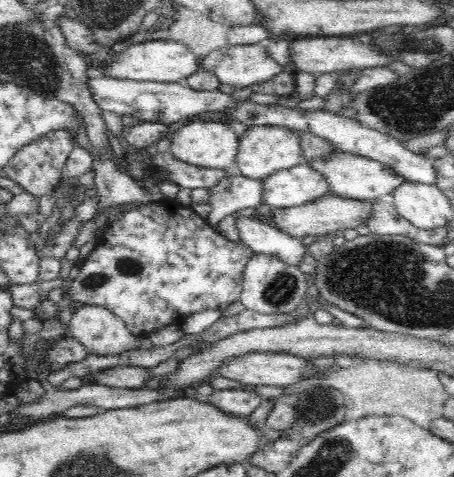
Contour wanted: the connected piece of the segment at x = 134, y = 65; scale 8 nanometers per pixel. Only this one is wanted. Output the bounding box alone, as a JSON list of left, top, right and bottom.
[100,40,201,82]

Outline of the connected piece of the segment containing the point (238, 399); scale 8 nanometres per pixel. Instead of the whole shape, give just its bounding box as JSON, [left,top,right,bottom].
[203,389,263,417]

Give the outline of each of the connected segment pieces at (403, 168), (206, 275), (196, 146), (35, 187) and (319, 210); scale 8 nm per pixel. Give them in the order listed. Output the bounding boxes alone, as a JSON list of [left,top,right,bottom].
[[230,100,438,184],[10,199,254,337],[169,119,239,169],[3,129,73,196],[274,192,373,240]]

